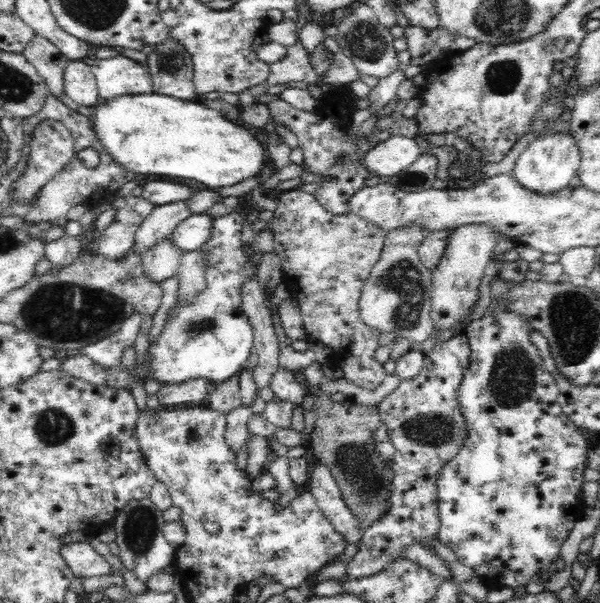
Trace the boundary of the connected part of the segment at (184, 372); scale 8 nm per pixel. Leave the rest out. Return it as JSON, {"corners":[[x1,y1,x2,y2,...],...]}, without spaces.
{"corners":[[235,211,213,219,211,239,199,247,207,260,207,287,189,297,185,303,176,301,163,332,148,349,145,380,154,378,159,384,165,385,205,379,208,383,220,384,247,366,249,356,253,353,254,330,249,317,243,312,241,285,257,275,258,263,251,261,242,250,243,225,245,219]]}

